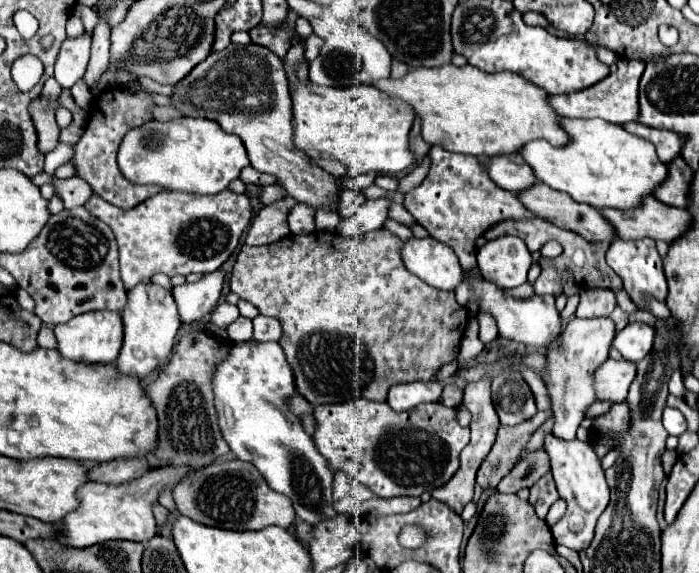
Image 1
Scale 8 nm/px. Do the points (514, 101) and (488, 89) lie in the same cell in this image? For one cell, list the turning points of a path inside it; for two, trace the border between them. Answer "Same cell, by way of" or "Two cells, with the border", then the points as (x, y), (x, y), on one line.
Same cell, by way of (501, 96)

